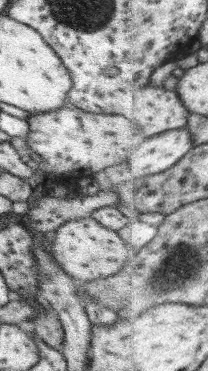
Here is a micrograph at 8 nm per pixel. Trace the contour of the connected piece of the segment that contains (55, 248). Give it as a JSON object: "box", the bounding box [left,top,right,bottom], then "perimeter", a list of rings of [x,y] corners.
{"box":[50,219,129,281],"perimeter":[[[79,219],[69,221],[51,233],[50,255],[58,265],[74,281],[91,281],[97,277],[113,275],[121,269],[125,257],[129,257],[129,249],[125,249],[123,241],[109,229],[101,227],[93,219]]]}

